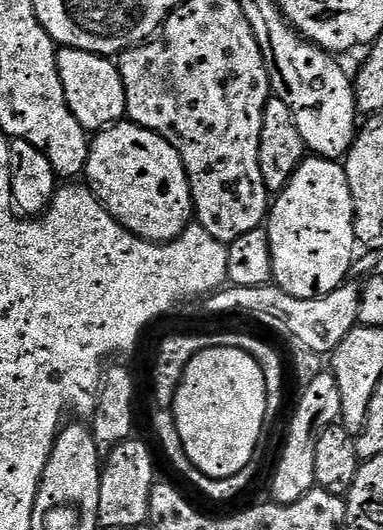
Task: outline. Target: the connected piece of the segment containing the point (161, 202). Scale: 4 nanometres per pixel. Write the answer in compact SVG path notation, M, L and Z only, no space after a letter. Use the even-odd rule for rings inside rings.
M115 122L92 135L84 177L106 212L123 228L149 242L178 238L194 217L189 177L179 152L163 136L134 122Z

